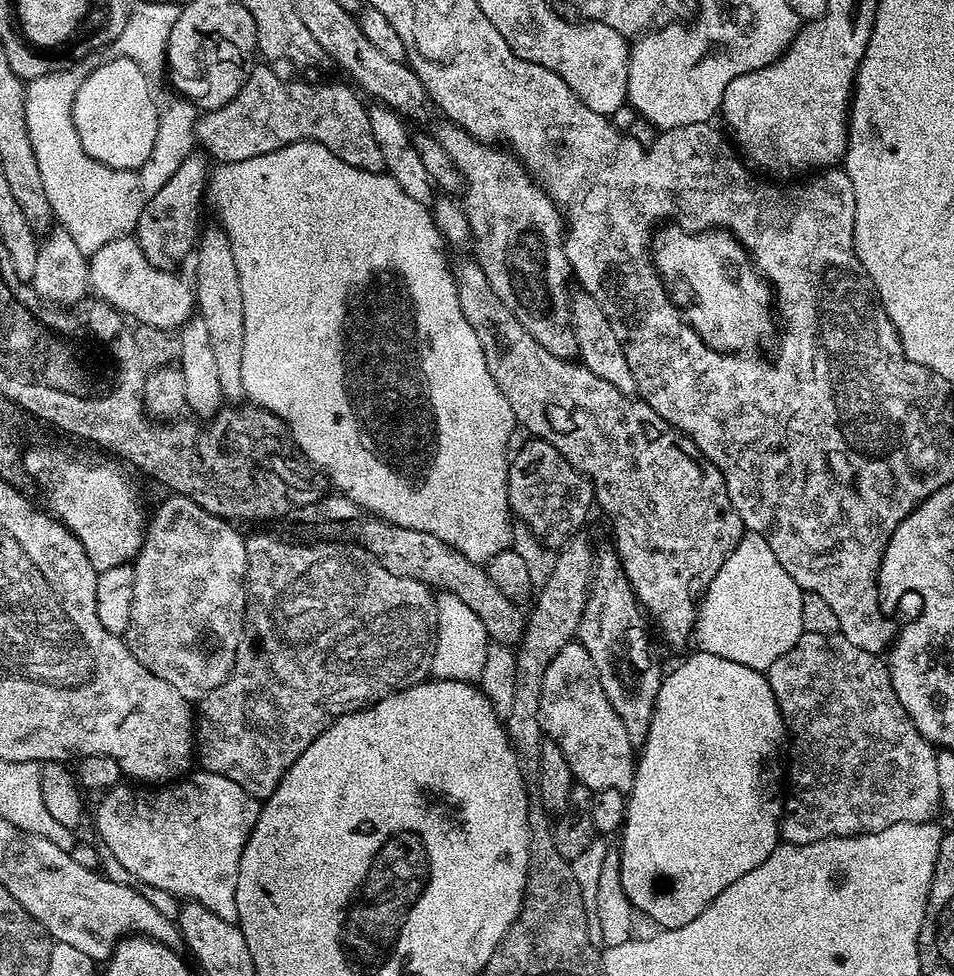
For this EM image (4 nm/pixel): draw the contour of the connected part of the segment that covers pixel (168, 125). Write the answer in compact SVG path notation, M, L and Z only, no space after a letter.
M32 92L32 100L26 97L26 126L38 158L38 170L42 173L42 183L46 186L52 214L59 227L74 238L78 250L91 254L102 250L106 242L135 233L138 218L142 218L142 210L146 210L146 202L150 202L150 198L170 182L178 166L193 155L197 147L198 109L179 94L162 104L157 114L157 138L150 156L140 168L124 171L108 168L92 158L80 145L74 121L68 124L60 112L48 112L48 108L44 108L44 96L48 96L48 92Z

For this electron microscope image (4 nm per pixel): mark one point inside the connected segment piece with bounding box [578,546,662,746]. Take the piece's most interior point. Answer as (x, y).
(612, 630)

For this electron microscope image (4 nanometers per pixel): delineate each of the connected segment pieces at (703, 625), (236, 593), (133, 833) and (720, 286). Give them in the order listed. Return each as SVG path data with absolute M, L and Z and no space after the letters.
M745 531L744 537L738 542L736 549L728 555L726 562L722 562L718 574L714 574L710 586L704 591L700 607L696 614L696 626L694 629L694 640L700 643L697 644L699 651L718 654L718 658L730 658L730 662L742 662L742 666L750 666L751 668L759 668L761 670L768 669L775 660L782 658L782 654L789 652L798 642L798 638L805 633L802 610L803 597L804 592L796 585L794 578L790 578L790 574L786 574L786 570L782 570L778 558L774 558L774 550L770 550L766 538L762 538L762 534L758 534L757 532Z
M175 494L165 497L147 521L144 545L134 561L134 598L126 643L134 658L148 665L150 674L170 682L189 702L199 702L208 693L209 685L221 684L236 664L236 651L244 634L244 611L248 608L244 583L248 565L246 546L236 529L239 527L202 510L198 502Z
M196 770L175 782L153 788L121 782L99 800L96 832L109 854L133 876L133 881L141 880L136 882L149 884L168 896L181 896L181 901L206 906L206 910L223 920L238 921L238 866L242 862L242 850L258 822L262 804L257 797L222 774Z
M668 226L664 233L655 237L651 245L652 262L656 272L668 289L672 303L680 309L685 320L704 340L705 344L720 352L739 353L748 350L764 334L772 330L774 312L773 293L768 282L753 266L743 245L726 230L705 230L688 233L679 226Z

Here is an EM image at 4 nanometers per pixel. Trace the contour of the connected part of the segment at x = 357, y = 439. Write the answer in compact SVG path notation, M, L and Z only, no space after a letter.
M303 140L297 144L291 144L285 148L274 150L270 154L258 154L258 158L246 158L246 162L234 162L233 164L217 163L211 169L206 189L207 199L212 200L216 207L218 223L226 230L230 238L230 246L234 254L234 266L238 266L238 282L242 282L242 310L244 311L244 341L242 342L242 386L244 395L253 405L264 408L267 412L273 412L278 418L282 418L288 425L289 432L292 433L293 440L296 441L297 448L304 453L313 468L324 473L330 481L331 487L337 493L352 499L357 506L365 513L373 517L385 520L390 524L397 524L410 530L422 530L434 534L451 548L456 548L466 558L477 562L487 562L494 554L498 554L502 549L509 547L512 541L512 528L508 525L510 521L510 509L508 506L508 466L510 463L510 448L508 443L512 440L512 431L517 431L518 425L514 418L514 410L510 410L510 402L498 390L494 378L490 378L490 370L486 370L486 358L482 354L482 342L478 342L478 334L474 334L474 329L470 322L466 322L466 314L462 314L462 306L458 302L458 290L456 289L456 277L450 267L450 260L443 256L445 241L442 239L440 231L436 228L436 223L432 217L428 204L414 202L394 178L384 172L367 172L358 170L358 166L350 166L350 162L342 162L326 146L316 143L315 140Z

